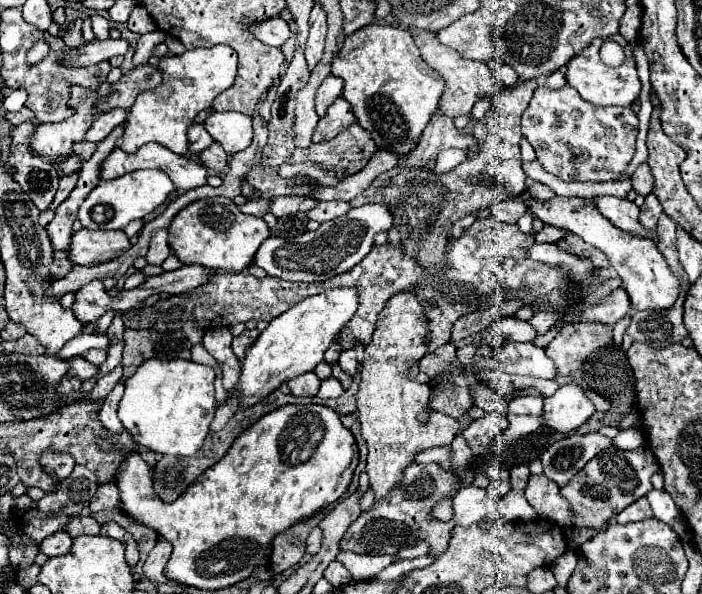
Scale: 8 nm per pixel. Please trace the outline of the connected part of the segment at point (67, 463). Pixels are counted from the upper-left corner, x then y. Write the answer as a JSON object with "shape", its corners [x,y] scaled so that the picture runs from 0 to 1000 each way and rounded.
{"shape":[[[64,759],[58,766],[58,783],[67,796],[78,800],[81,810],[90,810],[107,786],[107,776],[101,766],[87,766],[87,763],[73,763],[73,759]]]}

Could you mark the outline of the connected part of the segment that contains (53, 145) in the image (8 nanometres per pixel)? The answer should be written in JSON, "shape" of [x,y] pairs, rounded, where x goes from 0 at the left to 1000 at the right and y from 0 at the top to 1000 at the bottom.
{"shape":[[[101,146],[101,180],[107,180],[104,197],[84,207],[58,207],[44,231],[44,251],[61,268],[78,274],[90,264],[101,264],[104,244],[121,234],[124,217],[130,214],[132,194],[132,153],[118,146]]]}

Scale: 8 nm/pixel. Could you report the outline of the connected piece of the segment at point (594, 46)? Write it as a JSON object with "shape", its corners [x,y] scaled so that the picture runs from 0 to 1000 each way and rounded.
{"shape":[[[882,56],[870,61],[870,66],[876,66],[879,72],[885,72],[890,79],[890,89],[893,89],[890,109],[876,113],[876,116],[862,113],[853,99],[853,84],[863,66],[848,64],[830,89],[825,89],[822,96],[816,96],[808,106],[805,126],[808,126],[808,140],[813,146],[819,146],[833,170],[839,170],[845,177],[885,177],[885,180],[890,180],[890,177],[899,177],[910,163],[913,136],[910,136],[910,126],[907,126],[907,106],[905,106],[905,93],[902,93],[899,74]]]}

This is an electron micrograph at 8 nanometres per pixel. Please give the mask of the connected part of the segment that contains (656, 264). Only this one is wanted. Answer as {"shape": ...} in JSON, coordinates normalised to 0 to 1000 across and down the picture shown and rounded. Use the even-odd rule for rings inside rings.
{"shape":[[[754,332],[751,345],[774,375],[808,386],[808,389],[825,396],[833,409],[859,423],[868,433],[870,446],[876,449],[879,463],[885,466],[887,483],[893,487],[893,493],[899,500],[902,520],[907,520],[907,524],[956,520],[956,513],[962,513],[962,507],[967,503],[970,470],[956,456],[956,449],[950,446],[947,433],[939,426],[936,409],[930,402],[902,399],[899,392],[879,386],[876,379],[870,379],[870,372],[865,372],[850,355],[850,348],[842,338],[836,338],[830,332],[788,332],[776,342],[765,342]]]}

